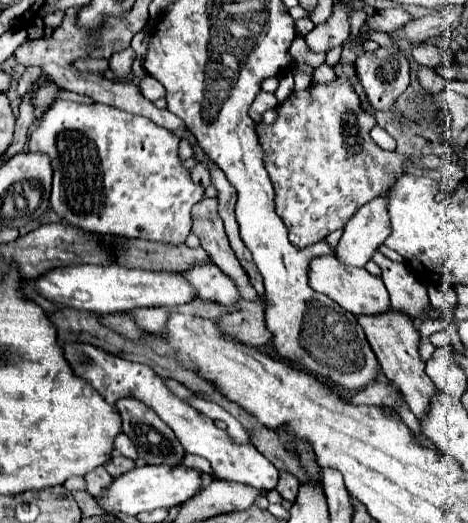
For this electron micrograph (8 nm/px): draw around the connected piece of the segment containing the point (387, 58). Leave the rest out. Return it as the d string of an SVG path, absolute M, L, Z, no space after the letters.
M379 47L355 61L361 85L375 109L389 109L409 85L409 63L397 49Z

